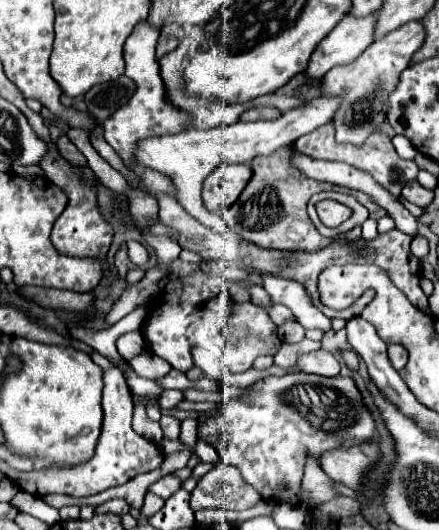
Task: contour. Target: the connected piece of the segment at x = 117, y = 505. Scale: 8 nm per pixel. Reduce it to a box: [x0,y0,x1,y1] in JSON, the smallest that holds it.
[96,499,130,514]

